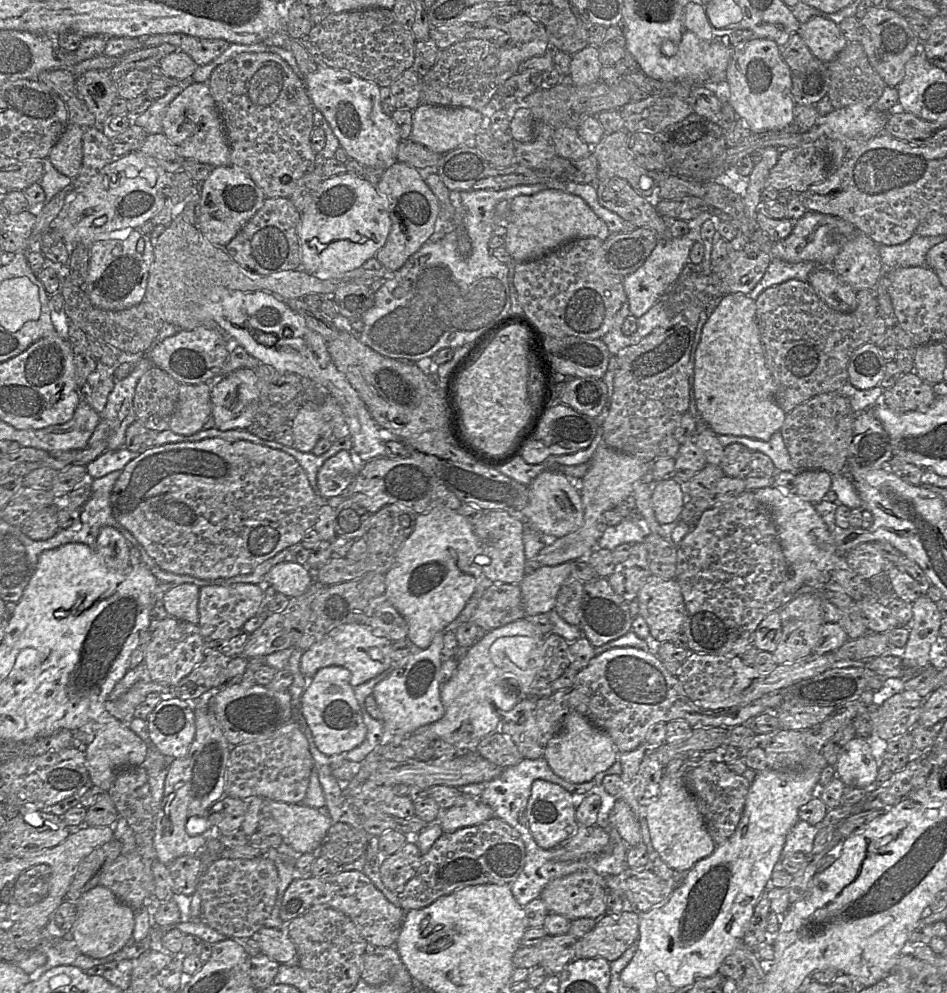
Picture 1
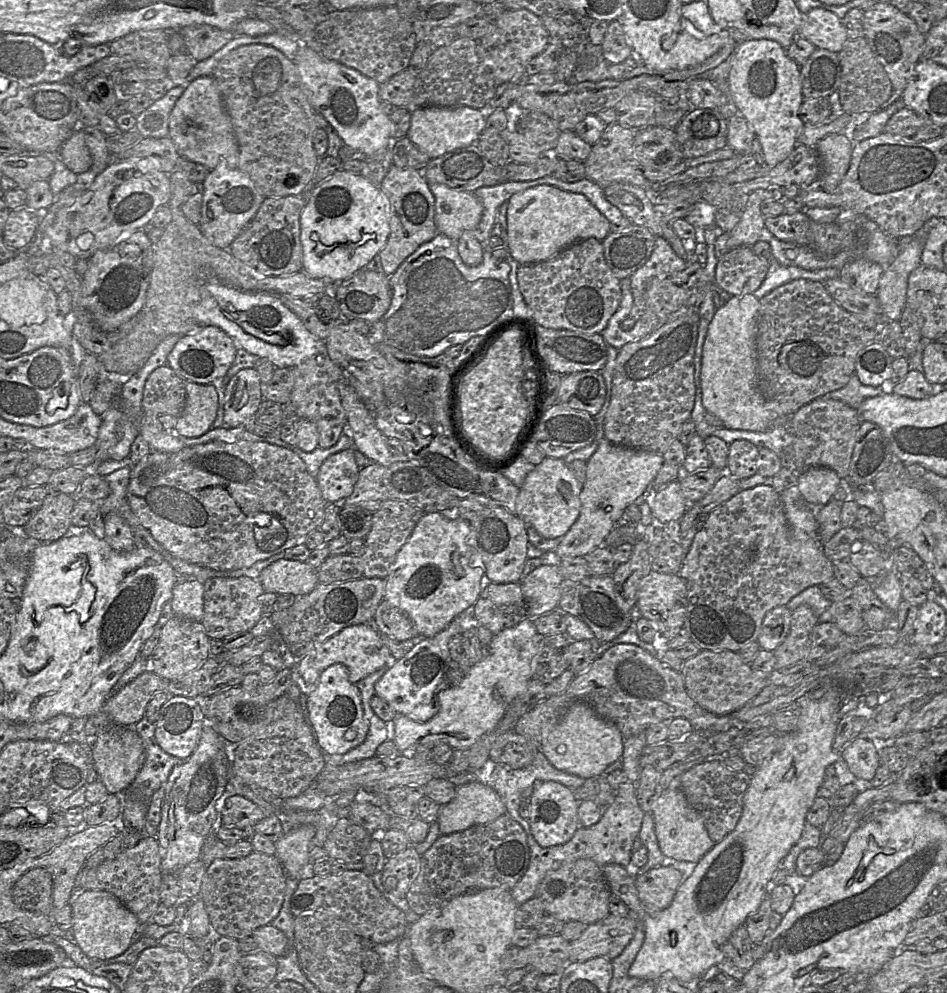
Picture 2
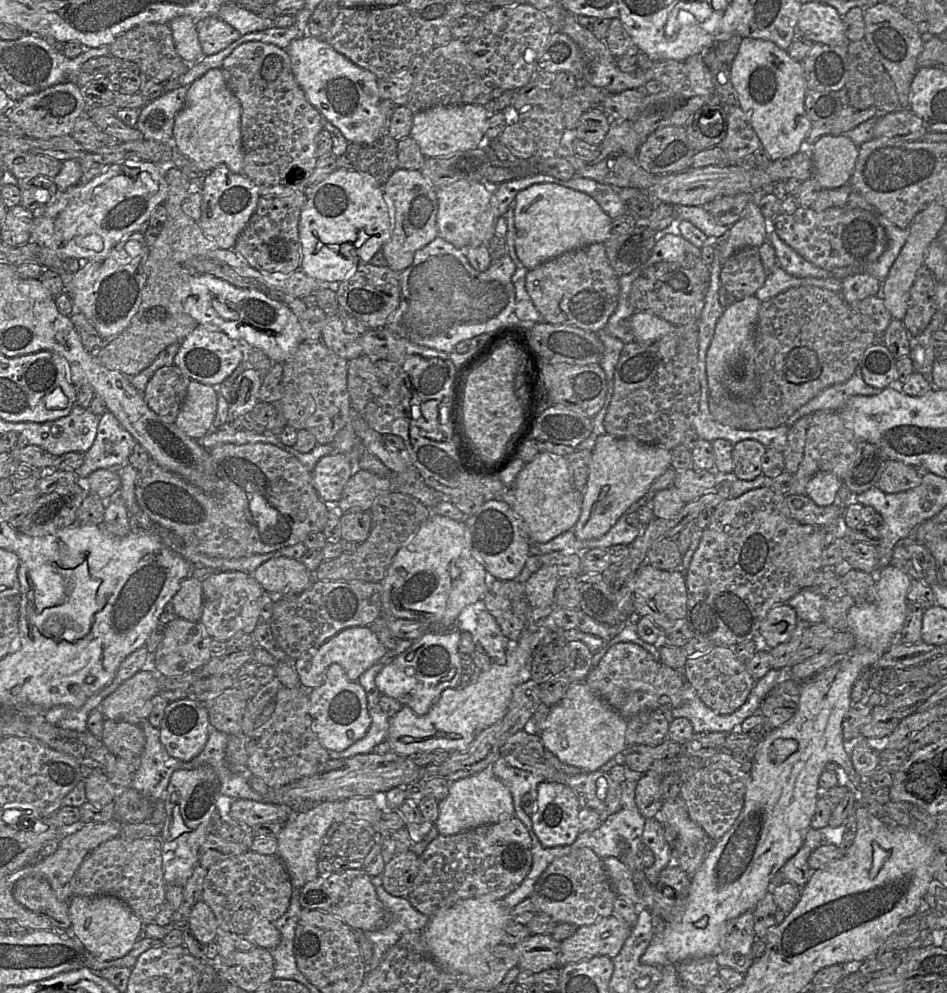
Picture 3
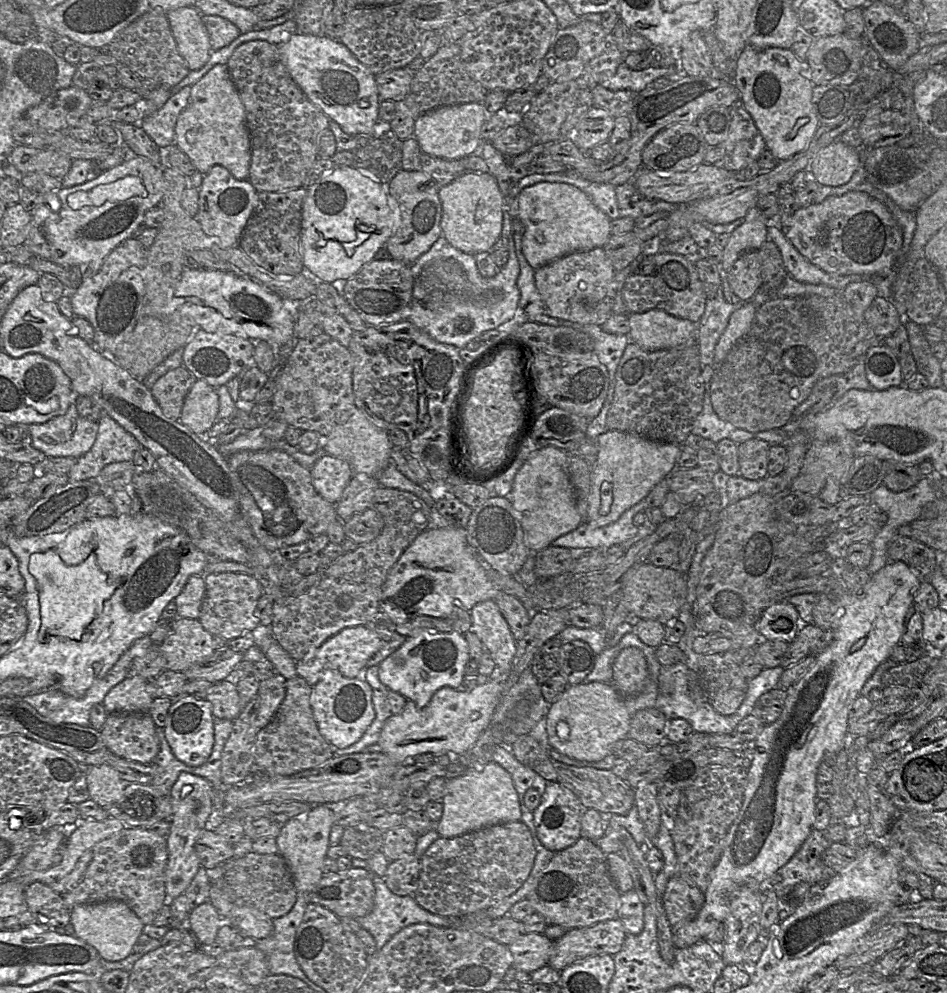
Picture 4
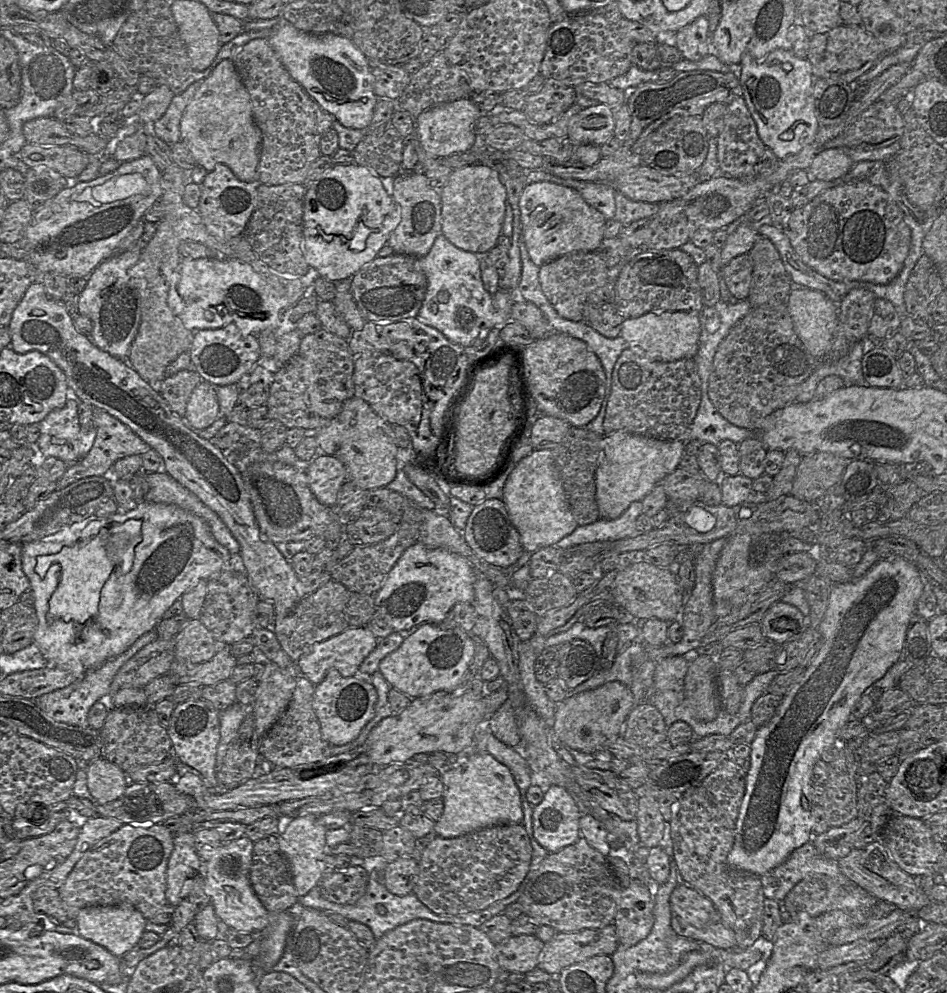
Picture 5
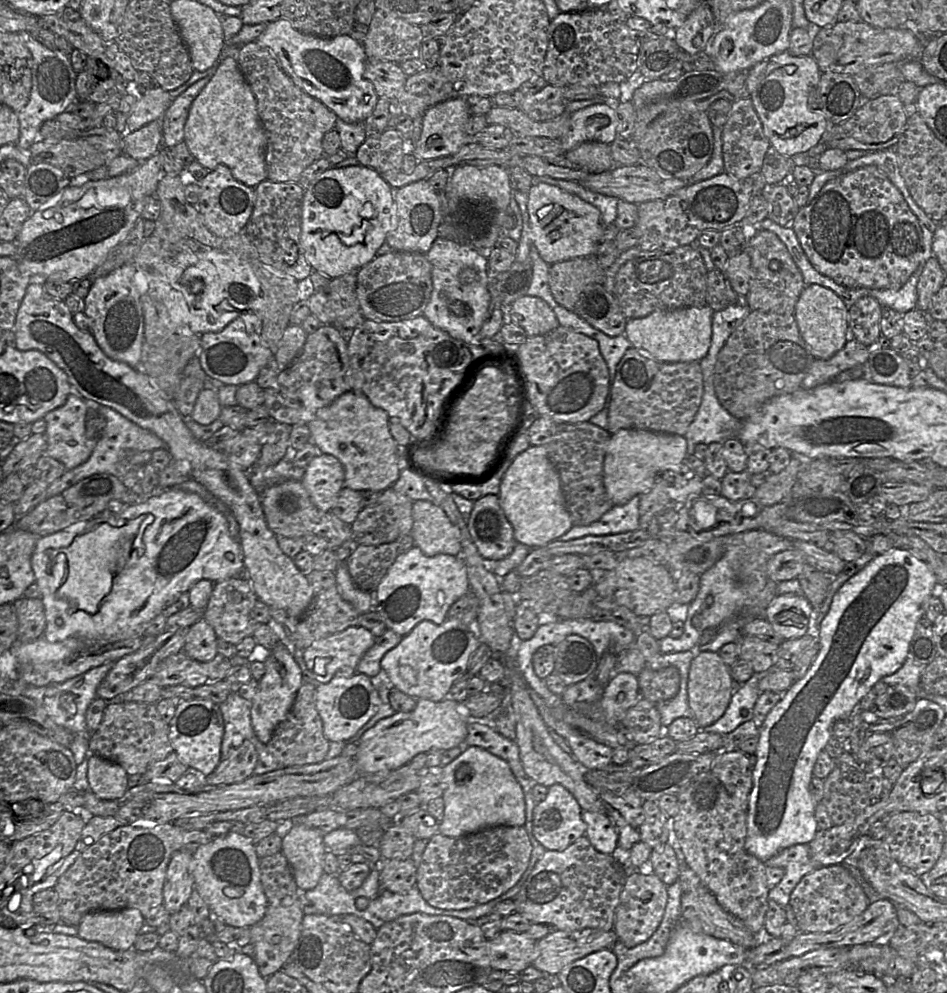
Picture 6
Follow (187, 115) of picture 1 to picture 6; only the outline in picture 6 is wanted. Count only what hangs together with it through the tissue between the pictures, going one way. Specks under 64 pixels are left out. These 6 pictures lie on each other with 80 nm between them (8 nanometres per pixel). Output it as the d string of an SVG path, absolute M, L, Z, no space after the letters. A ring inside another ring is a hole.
M227 57L215 74L193 101L184 126L184 142L194 159L209 171L218 164L229 167L235 179L252 188L267 179L265 153L267 137L257 112L256 98L243 76L237 60Z

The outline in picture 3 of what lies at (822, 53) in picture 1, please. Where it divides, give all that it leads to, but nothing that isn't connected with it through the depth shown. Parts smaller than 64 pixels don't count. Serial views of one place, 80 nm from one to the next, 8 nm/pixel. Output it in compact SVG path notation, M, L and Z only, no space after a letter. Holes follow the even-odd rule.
M812 1L801 4L797 28L813 43L841 46L849 42L842 16L825 3Z

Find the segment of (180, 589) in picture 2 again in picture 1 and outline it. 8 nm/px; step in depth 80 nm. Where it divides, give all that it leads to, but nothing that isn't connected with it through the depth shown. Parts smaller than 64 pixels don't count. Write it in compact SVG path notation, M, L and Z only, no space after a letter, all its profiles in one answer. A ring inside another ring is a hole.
M191 583L175 585L163 595L163 605L169 614L178 620L192 624L199 622L200 588Z

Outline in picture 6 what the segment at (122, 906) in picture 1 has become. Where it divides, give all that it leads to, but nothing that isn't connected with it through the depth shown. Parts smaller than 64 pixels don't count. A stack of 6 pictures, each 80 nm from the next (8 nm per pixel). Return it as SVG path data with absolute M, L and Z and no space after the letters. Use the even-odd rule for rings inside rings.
M138 909L93 911L82 917L77 936L114 950L127 950L133 946L144 922Z

